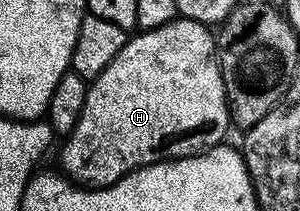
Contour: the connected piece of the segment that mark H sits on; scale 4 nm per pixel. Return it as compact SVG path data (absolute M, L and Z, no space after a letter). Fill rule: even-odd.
M176 16L172 22L167 22L164 26L158 26L152 30L145 30L128 37L125 48L113 56L113 64L101 72L87 88L85 104L77 124L66 135L63 146L63 167L62 173L70 178L72 182L84 188L98 188L100 186L112 186L117 180L121 180L129 172L140 170L142 166L152 166L155 162L170 162L176 158L188 158L190 154L202 154L211 146L220 145L227 134L227 126L232 125L231 112L227 104L227 93L223 87L223 77L219 71L219 59L217 57L217 38L208 27L202 22L194 22L182 16Z

